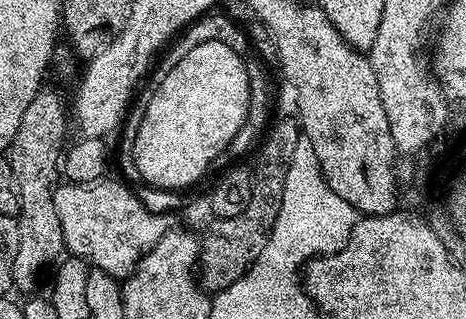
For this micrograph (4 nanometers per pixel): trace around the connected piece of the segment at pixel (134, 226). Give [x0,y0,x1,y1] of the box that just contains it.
[53,180,175,279]

